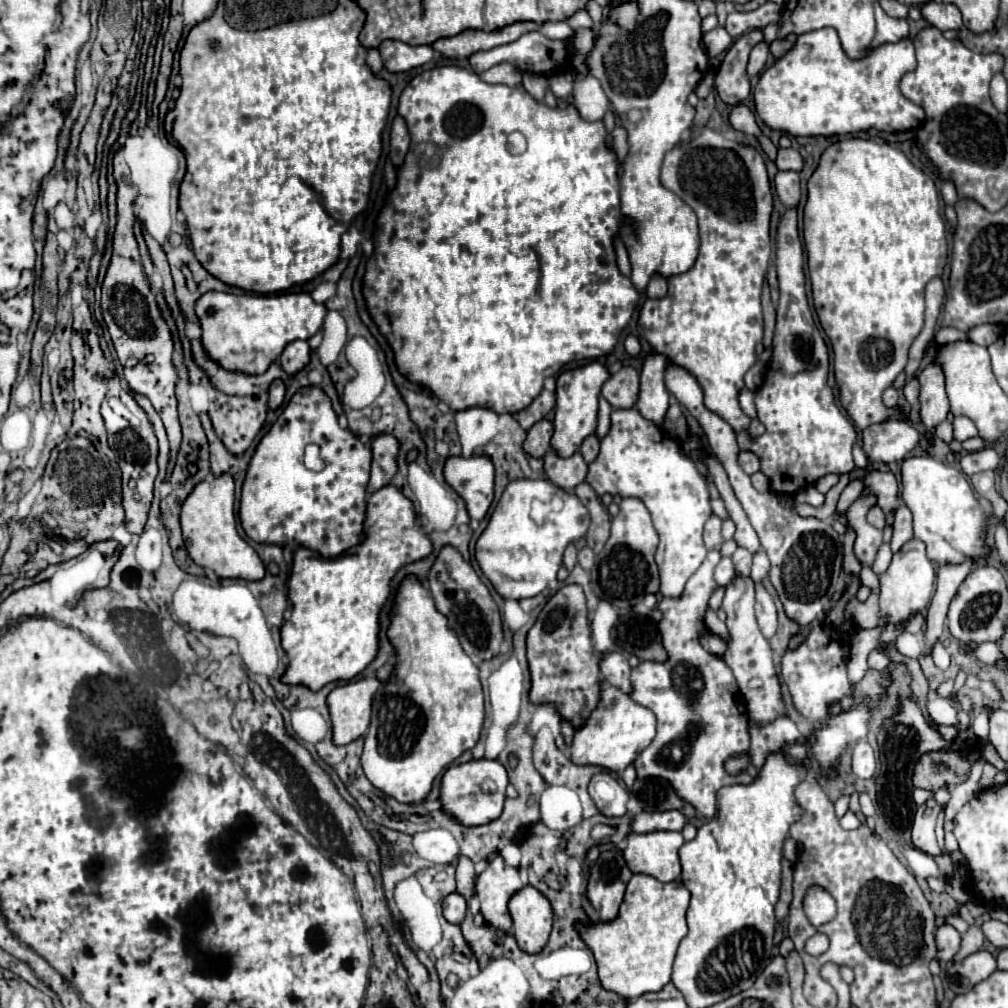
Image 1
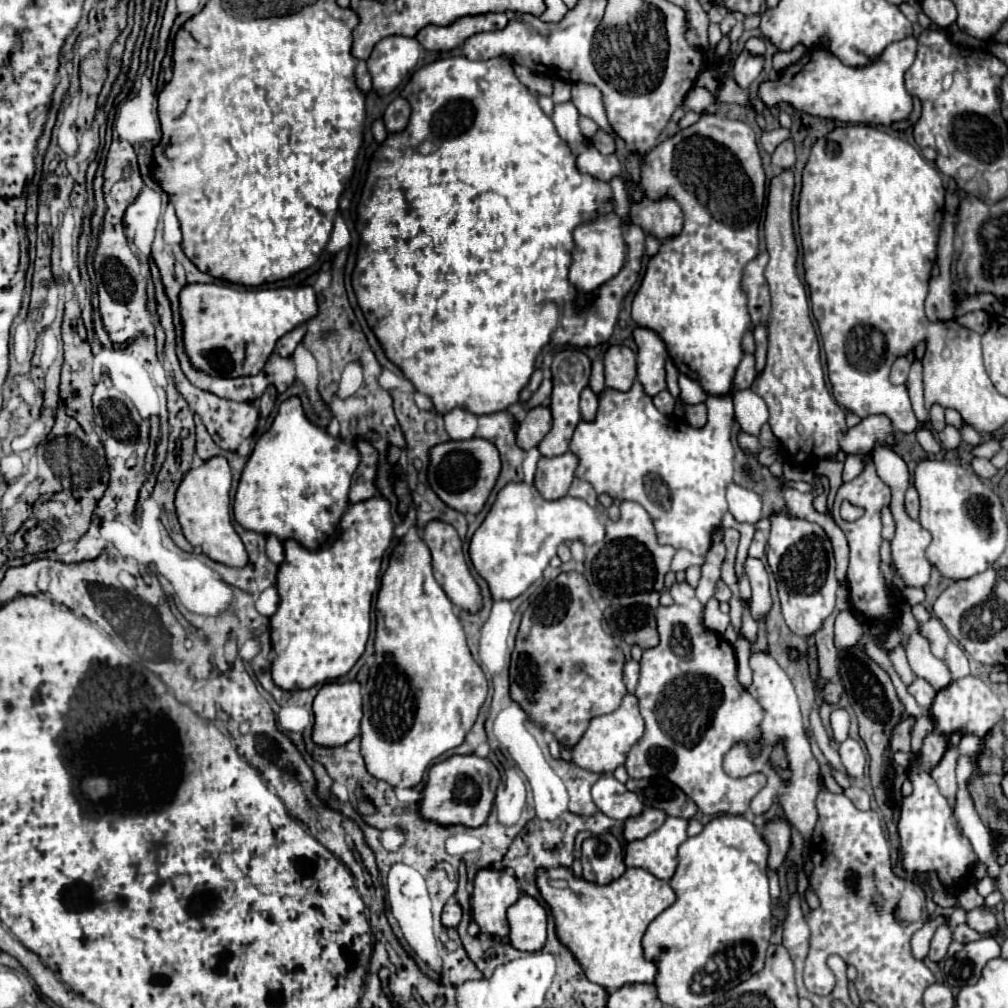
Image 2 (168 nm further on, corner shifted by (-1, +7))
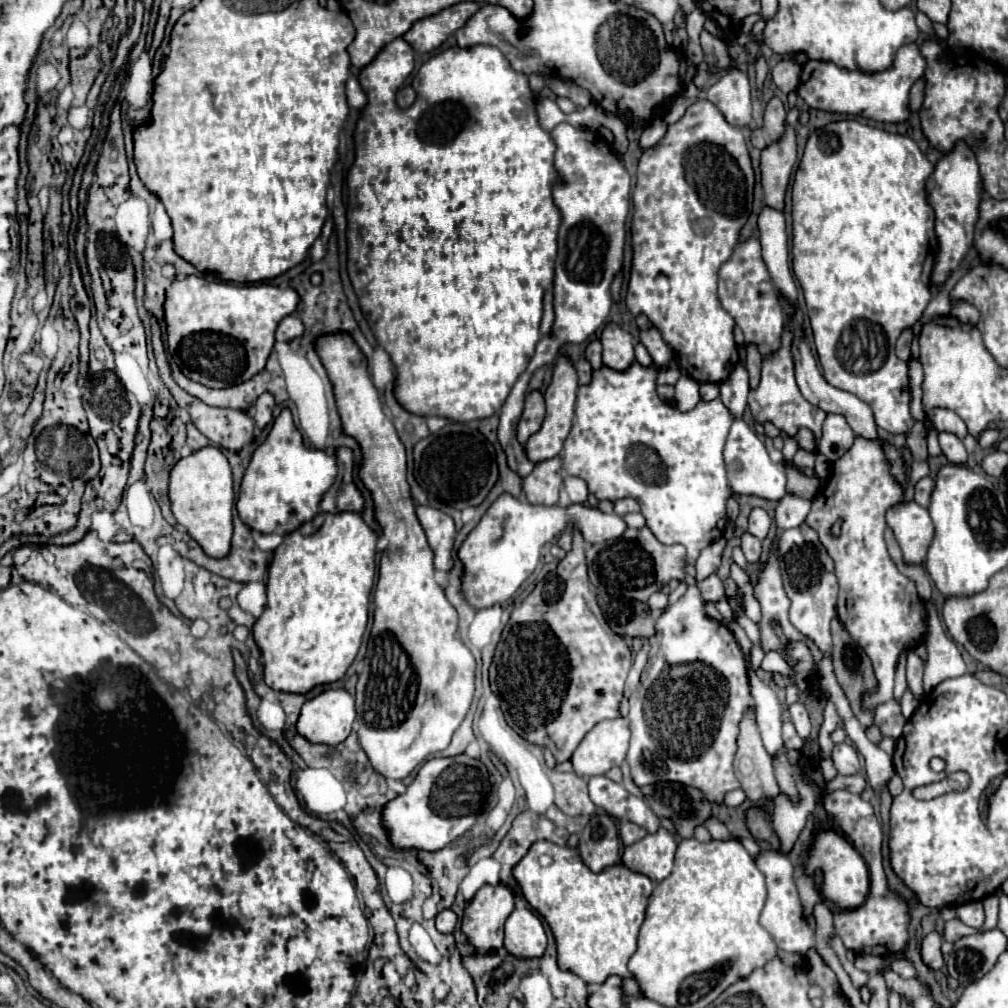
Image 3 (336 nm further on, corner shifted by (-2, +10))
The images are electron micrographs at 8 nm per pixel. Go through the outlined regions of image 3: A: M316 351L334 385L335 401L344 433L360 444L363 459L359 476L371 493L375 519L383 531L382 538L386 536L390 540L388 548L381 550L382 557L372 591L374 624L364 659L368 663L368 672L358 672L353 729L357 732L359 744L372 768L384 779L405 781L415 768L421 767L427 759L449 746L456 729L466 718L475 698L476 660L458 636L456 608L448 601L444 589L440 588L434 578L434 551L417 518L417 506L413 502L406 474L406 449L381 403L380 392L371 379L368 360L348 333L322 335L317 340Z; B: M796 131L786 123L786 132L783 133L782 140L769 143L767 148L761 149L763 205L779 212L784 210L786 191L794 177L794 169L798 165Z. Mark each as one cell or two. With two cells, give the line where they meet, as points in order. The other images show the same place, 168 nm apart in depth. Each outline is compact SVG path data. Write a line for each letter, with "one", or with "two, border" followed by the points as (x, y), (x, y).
A: one
B: one

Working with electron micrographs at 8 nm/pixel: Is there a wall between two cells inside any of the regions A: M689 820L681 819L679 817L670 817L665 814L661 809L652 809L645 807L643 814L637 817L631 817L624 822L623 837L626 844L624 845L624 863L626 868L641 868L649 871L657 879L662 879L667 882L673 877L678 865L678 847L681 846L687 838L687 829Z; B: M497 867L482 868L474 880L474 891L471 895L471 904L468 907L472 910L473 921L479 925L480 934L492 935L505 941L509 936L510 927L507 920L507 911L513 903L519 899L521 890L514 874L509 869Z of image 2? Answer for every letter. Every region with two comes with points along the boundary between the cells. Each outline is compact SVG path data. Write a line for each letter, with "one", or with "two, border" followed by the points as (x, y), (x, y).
A: two, border (667, 816), (657, 828), (643, 838), (626, 843)
B: one

